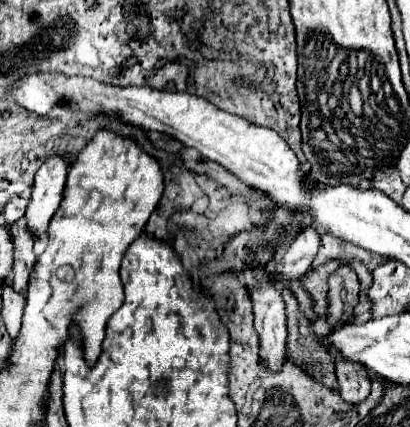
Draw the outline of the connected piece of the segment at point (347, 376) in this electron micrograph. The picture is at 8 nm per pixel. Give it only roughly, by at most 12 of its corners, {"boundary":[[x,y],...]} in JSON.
{"boundary":[[335,359],[339,395],[349,405],[363,403],[371,379]]}

